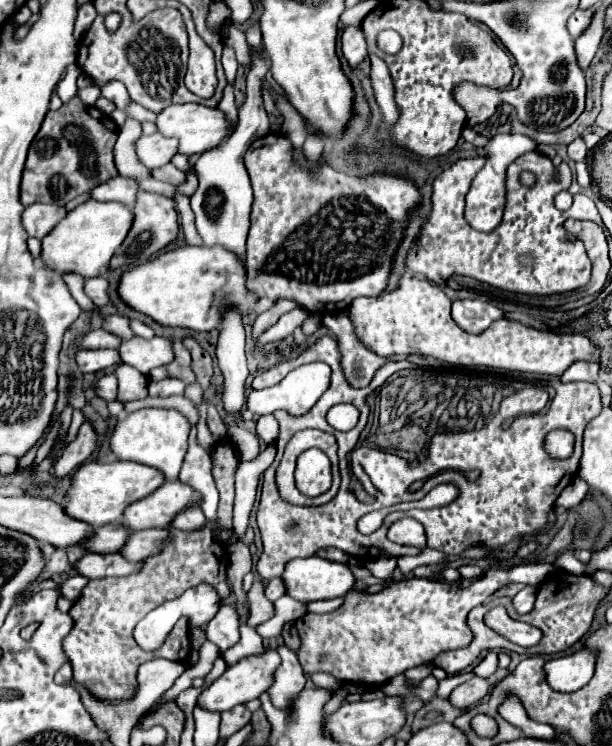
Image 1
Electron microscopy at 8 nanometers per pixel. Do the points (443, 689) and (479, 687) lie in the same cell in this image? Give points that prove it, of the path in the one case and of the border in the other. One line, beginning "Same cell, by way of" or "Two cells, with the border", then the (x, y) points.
Two cells, with the border (448, 699), (456, 686), (471, 680), (473, 677)

